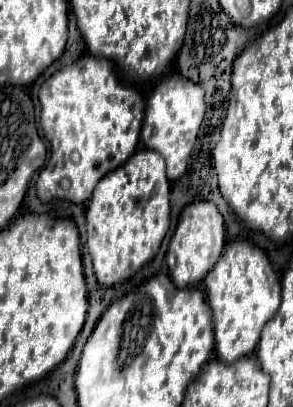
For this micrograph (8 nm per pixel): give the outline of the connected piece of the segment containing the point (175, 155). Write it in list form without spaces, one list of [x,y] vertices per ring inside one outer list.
[[[174,72],[174,74],[168,74],[166,78],[162,78],[154,86],[152,96],[148,98],[148,104],[146,104],[146,118],[144,118],[140,136],[142,136],[142,142],[146,148],[156,150],[164,156],[168,180],[174,182],[186,172],[188,158],[194,148],[204,114],[206,114],[204,90],[198,84],[188,82],[186,78],[180,78],[180,74]]]

